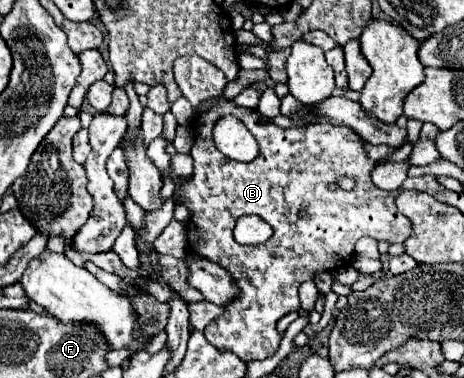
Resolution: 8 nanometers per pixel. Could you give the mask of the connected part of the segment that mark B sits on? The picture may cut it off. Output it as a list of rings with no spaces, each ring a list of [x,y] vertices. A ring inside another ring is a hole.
[[[186,54],[174,60],[174,76],[176,84],[182,92],[182,96],[190,102],[193,109],[192,130],[194,130],[194,146],[190,150],[190,156],[194,160],[194,174],[186,184],[182,184],[174,192],[174,202],[184,204],[190,210],[190,216],[186,220],[186,234],[188,234],[188,250],[222,266],[230,272],[234,284],[238,286],[238,296],[224,306],[224,314],[212,320],[204,328],[206,340],[216,348],[228,348],[232,350],[242,362],[252,360],[264,360],[272,356],[280,346],[280,334],[276,330],[276,320],[280,320],[284,314],[300,310],[298,300],[298,288],[302,282],[312,280],[316,272],[332,270],[350,264],[354,256],[354,246],[362,236],[372,236],[376,240],[384,240],[388,244],[402,244],[412,228],[410,220],[396,210],[396,192],[380,190],[372,184],[370,172],[376,166],[362,148],[360,136],[352,132],[350,128],[332,126],[332,124],[310,124],[310,126],[294,126],[294,128],[278,128],[270,122],[260,122],[262,114],[244,106],[238,106],[234,100],[224,98],[224,88],[228,84],[222,70],[218,70],[208,60]],[[214,100],[210,108],[202,108],[202,102]],[[234,114],[240,118],[246,128],[254,134],[260,154],[252,162],[236,162],[226,158],[212,140],[212,128],[218,118]],[[352,176],[356,180],[354,190],[346,192],[342,188],[330,190],[328,184],[336,178]],[[244,214],[256,214],[264,222],[268,222],[274,230],[270,240],[258,246],[242,246],[234,240],[232,230],[240,216]]]

